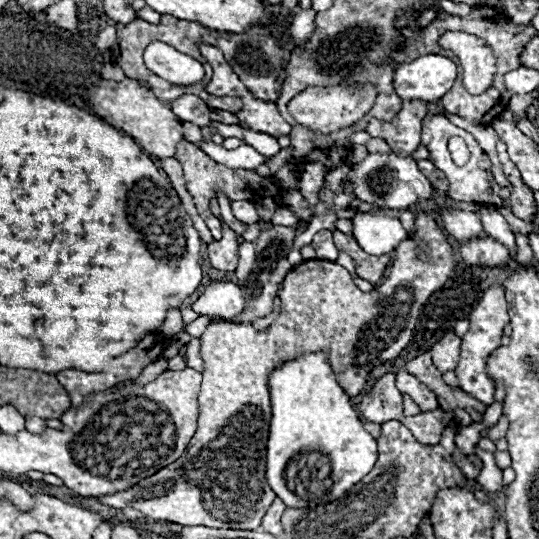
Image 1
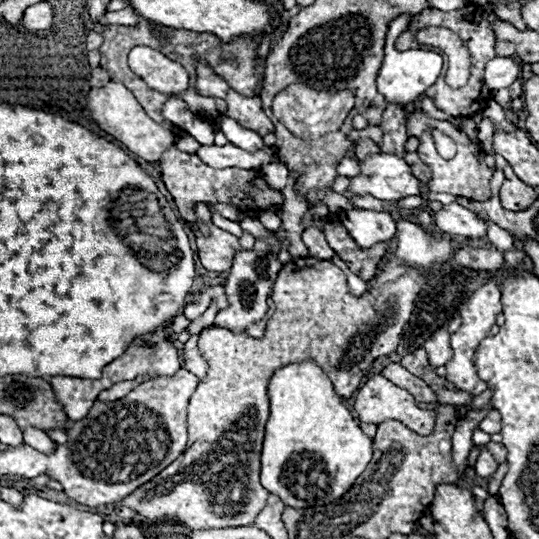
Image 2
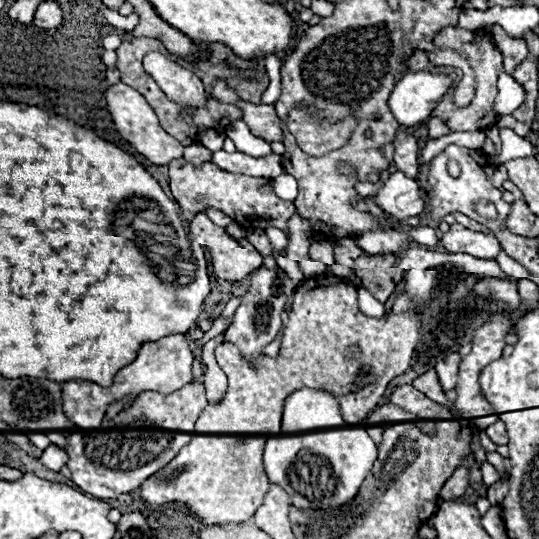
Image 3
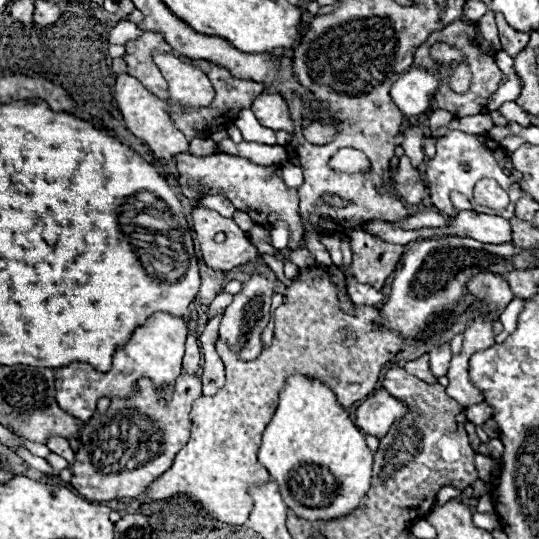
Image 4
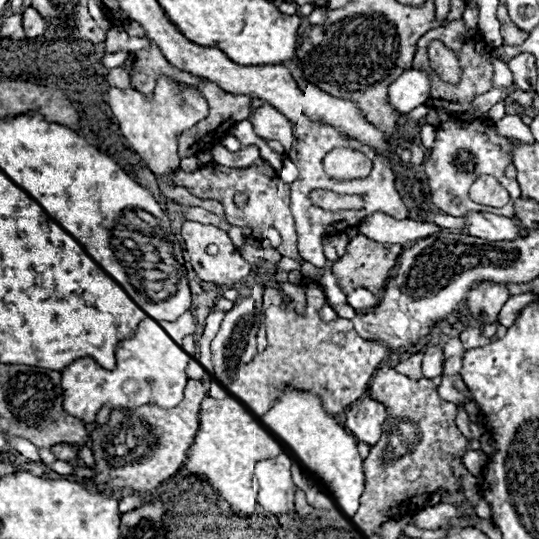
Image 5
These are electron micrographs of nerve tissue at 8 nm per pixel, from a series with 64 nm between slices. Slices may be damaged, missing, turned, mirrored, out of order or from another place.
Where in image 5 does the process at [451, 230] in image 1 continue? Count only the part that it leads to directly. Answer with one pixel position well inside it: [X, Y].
[487, 226]

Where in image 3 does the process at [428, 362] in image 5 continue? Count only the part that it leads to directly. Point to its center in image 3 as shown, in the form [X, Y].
[448, 368]

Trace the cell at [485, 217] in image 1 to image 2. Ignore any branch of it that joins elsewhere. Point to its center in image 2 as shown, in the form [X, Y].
[502, 240]

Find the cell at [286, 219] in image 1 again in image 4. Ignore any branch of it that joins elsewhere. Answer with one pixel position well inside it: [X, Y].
[280, 234]

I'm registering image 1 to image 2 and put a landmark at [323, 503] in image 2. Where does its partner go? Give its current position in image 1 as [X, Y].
[325, 505]

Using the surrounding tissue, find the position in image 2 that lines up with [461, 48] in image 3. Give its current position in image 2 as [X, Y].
[447, 30]

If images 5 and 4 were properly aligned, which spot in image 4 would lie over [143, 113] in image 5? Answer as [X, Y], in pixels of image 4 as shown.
[150, 101]

